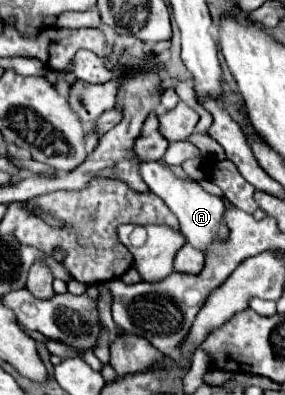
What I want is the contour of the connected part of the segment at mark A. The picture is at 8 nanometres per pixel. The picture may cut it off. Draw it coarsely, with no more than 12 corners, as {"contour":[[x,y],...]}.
{"contour":[[158,161],[140,175],[192,247],[224,239],[222,199]]}

